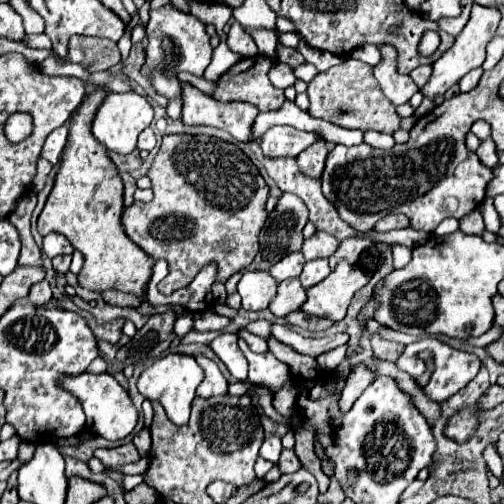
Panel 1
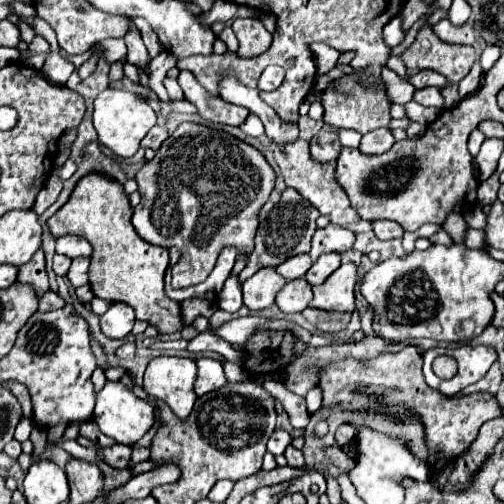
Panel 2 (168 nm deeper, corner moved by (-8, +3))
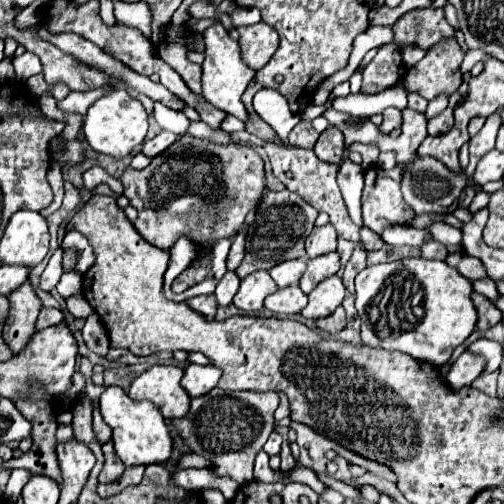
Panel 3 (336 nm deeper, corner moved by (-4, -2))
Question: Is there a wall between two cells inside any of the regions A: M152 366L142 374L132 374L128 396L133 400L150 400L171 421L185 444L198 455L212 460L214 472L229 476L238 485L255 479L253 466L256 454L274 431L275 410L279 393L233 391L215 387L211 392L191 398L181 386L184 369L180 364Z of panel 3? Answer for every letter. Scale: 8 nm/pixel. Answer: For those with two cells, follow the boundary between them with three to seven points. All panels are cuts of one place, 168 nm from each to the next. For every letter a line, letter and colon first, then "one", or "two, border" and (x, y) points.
A: two, border (191, 398), (189, 408), (185, 414), (171, 421)

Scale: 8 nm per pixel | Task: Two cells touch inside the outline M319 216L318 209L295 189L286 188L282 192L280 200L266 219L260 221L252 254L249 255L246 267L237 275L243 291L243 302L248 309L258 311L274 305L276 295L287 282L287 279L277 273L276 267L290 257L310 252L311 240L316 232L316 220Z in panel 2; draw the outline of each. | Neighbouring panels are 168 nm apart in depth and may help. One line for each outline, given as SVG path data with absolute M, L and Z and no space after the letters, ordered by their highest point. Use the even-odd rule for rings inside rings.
M286 188L266 219L260 221L255 235L252 254L249 255L246 267L237 275L239 283L244 283L246 279L264 267L276 268L287 259L290 259L290 257L309 253L312 236L314 236L317 228L316 220L319 216L320 212L318 212L318 209L306 201L298 191Z
M264 267L241 283L243 302L248 309L258 311L272 307L276 295L286 285L287 279L278 274L276 268Z

